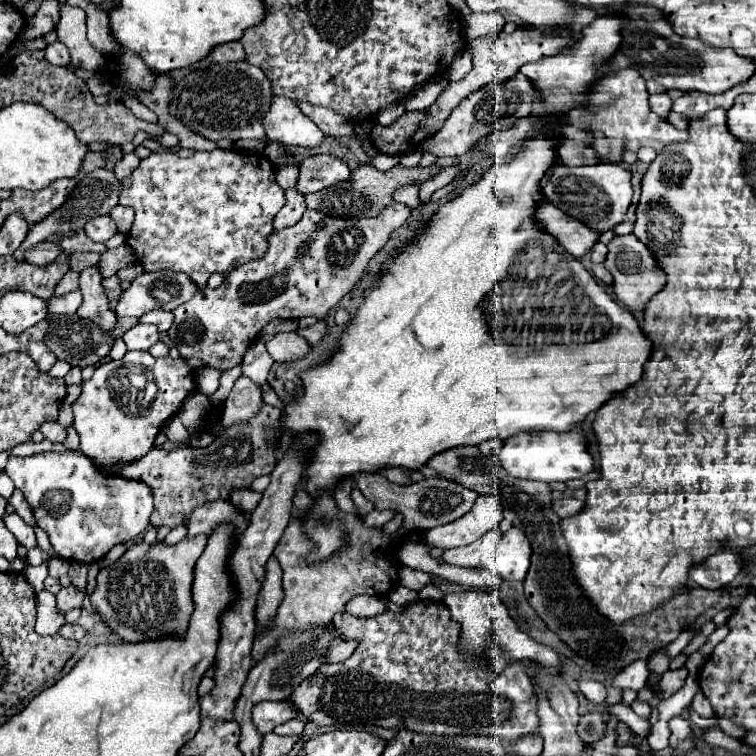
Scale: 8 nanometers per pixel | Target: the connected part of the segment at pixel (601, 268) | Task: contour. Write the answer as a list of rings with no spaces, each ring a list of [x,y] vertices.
[[[594,263],[592,265],[592,274],[600,282],[610,285],[613,282],[611,273],[602,263]]]

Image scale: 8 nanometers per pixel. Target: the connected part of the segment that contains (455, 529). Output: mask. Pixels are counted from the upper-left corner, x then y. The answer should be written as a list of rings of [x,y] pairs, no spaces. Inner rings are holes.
[[[480,495],[472,513],[460,517],[460,521],[452,521],[452,525],[440,525],[436,529],[428,529],[424,533],[424,543],[428,547],[434,545],[452,545],[462,547],[470,545],[486,531],[494,529],[502,519],[502,505],[494,495]]]

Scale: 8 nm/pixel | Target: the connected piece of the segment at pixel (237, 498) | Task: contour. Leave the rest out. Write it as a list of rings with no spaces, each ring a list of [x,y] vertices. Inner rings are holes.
[[[244,489],[244,491],[236,491],[232,493],[232,503],[242,509],[244,513],[252,513],[256,509],[256,505],[260,503],[260,493],[252,491],[252,489]]]

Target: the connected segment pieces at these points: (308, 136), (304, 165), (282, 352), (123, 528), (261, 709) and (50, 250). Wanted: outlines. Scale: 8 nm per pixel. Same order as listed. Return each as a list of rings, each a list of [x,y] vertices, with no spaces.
[[[274,97],[268,115],[262,121],[268,141],[280,141],[284,145],[296,145],[296,147],[318,147],[326,139],[326,135],[312,123],[300,109],[296,109],[296,103],[286,97]]]
[[[312,155],[300,163],[300,175],[296,181],[296,191],[308,195],[320,189],[326,189],[334,183],[348,181],[348,165],[334,155]]]
[[[292,331],[292,333],[278,333],[276,337],[272,337],[266,343],[266,349],[272,355],[272,359],[278,361],[278,363],[296,361],[296,359],[302,359],[306,353],[310,353],[308,341],[302,335],[298,335],[296,331]]]
[[[38,453],[30,457],[10,457],[4,473],[24,493],[36,523],[50,537],[52,547],[64,559],[94,563],[116,543],[126,543],[150,527],[152,489],[134,479],[106,475],[82,453]]]
[[[262,701],[252,707],[252,723],[262,735],[270,733],[276,725],[294,717],[296,709],[290,701]]]
[[[54,243],[38,245],[36,249],[32,249],[32,253],[28,253],[26,261],[32,263],[32,265],[38,265],[38,267],[44,267],[44,265],[52,263],[60,253],[62,253],[62,249],[58,245],[54,245]]]

